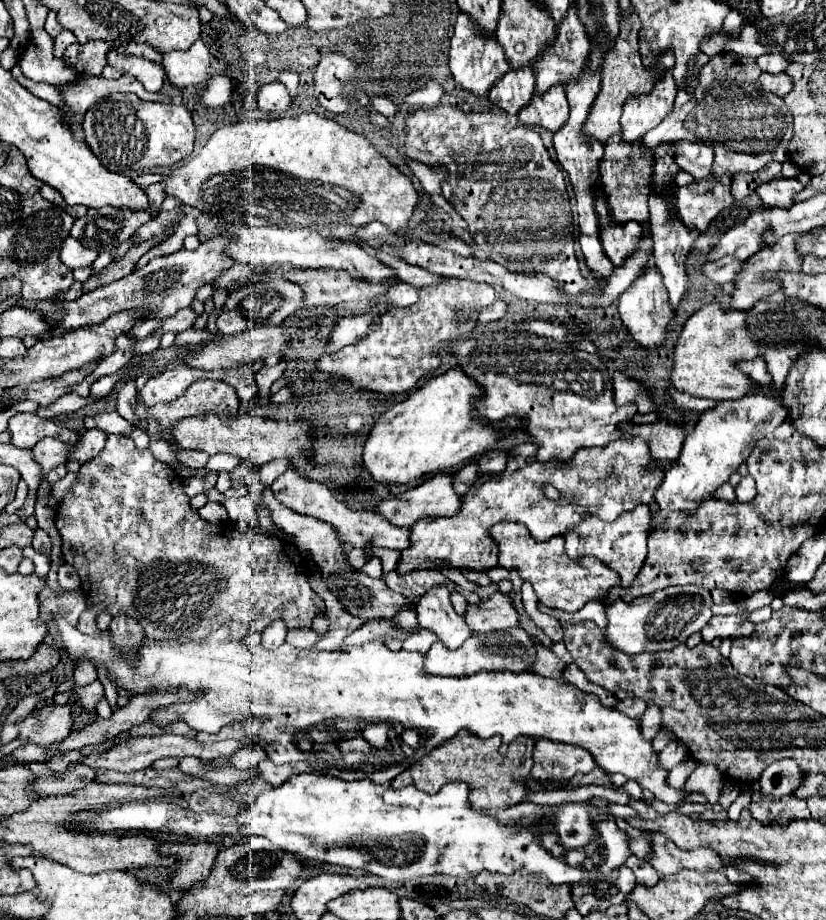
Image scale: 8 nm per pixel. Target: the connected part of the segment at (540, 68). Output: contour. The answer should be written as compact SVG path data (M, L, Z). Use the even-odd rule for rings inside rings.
M570 1L568 17L564 17L564 21L558 23L556 27L556 41L552 41L552 47L548 47L548 53L544 53L540 61L536 61L536 91L544 93L552 85L558 85L558 83L566 85L566 81L578 77L584 69L584 61L588 53L590 53L590 37L584 29L584 23L578 19L576 1Z

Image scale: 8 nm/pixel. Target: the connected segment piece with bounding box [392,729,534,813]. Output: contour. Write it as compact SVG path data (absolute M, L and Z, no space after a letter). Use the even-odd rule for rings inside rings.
M462 729L460 733L456 733L456 737L444 741L440 747L430 751L426 757L422 757L410 769L400 773L392 781L392 787L400 789L400 787L414 785L416 789L420 789L424 793L436 793L444 783L464 781L472 787L470 801L476 809L484 809L484 811L492 811L492 813L498 809L508 809L516 803L520 803L528 793L524 781L530 777L530 769L534 763L532 761L534 739L518 737L516 741L512 741L512 745L508 747L508 753L504 753L504 755L498 751L498 747L500 747L498 737L478 739L478 737L470 735L466 729Z

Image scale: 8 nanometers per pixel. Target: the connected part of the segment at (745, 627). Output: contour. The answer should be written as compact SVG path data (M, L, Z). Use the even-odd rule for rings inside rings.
M714 615L700 633L706 643L712 643L714 639L746 637L752 631L754 623L742 615Z

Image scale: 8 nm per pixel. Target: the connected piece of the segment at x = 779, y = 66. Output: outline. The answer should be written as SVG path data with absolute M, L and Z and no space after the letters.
M768 53L768 55L760 55L756 59L756 63L760 65L762 71L768 71L768 73L782 73L786 67L788 67L788 59L778 55L778 53Z

